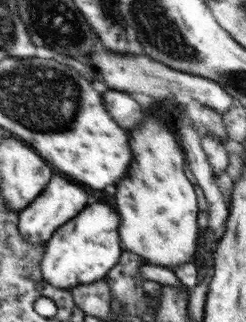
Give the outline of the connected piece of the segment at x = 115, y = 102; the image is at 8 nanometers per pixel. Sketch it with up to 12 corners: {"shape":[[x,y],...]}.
{"shape":[[123,92],[103,94],[109,116],[131,128],[145,120],[145,110]]}

